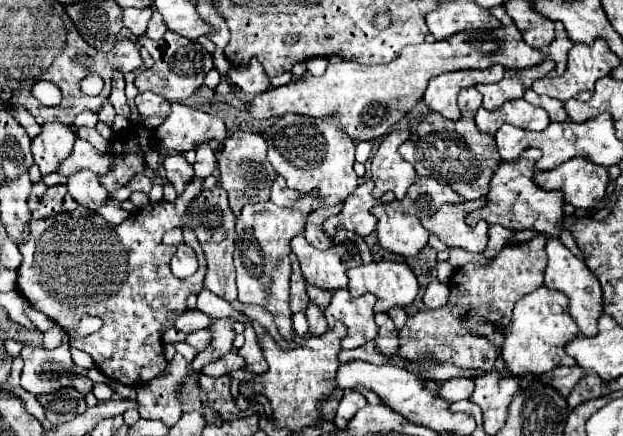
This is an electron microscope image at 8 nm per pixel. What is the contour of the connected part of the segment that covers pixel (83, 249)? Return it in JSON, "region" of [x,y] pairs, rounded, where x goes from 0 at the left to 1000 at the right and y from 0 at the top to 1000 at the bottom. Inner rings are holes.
{"region":[[[311,408],[311,417],[299,427],[295,445],[283,463],[238,468],[234,477],[225,477],[215,491],[209,491],[189,518],[180,518],[161,491],[125,472],[119,486],[96,486],[87,500],[51,505],[45,555],[29,564],[29,573],[39,587],[35,610],[29,619],[29,665],[51,702],[58,702],[67,720],[83,729],[93,748],[100,748],[112,766],[125,752],[125,739],[135,720],[161,725],[167,734],[161,761],[151,761],[138,775],[122,775],[112,784],[112,794],[144,812],[154,844],[161,844],[177,872],[193,872],[205,885],[222,885],[222,876],[231,881],[244,872],[244,862],[254,862],[270,835],[263,821],[260,766],[263,757],[276,752],[276,734],[283,734],[283,716],[299,711],[302,674],[305,670],[318,674],[324,665],[324,642],[331,628],[331,592],[321,569],[321,555],[315,550],[311,532],[302,523],[299,560],[311,569],[321,610],[305,638],[289,642],[273,624],[273,596],[283,583],[283,564],[266,564],[260,555],[260,541],[263,532],[295,514],[302,468],[321,440],[324,440],[324,413]]]}

